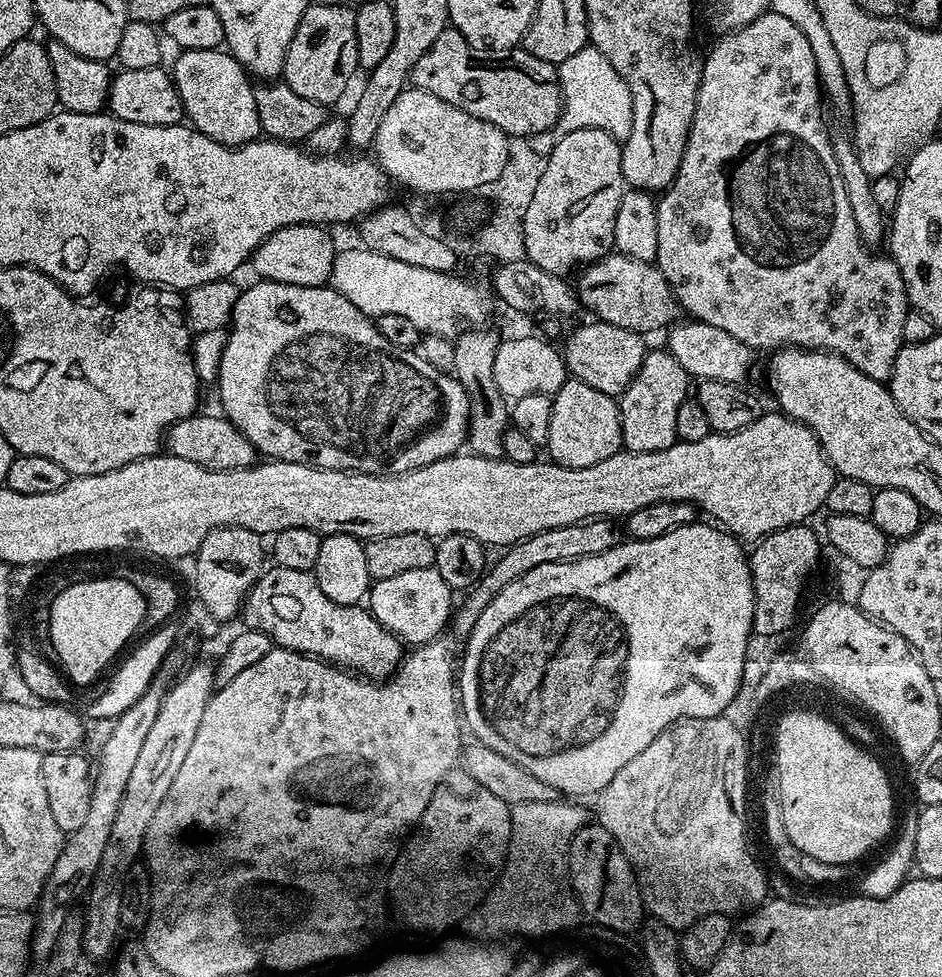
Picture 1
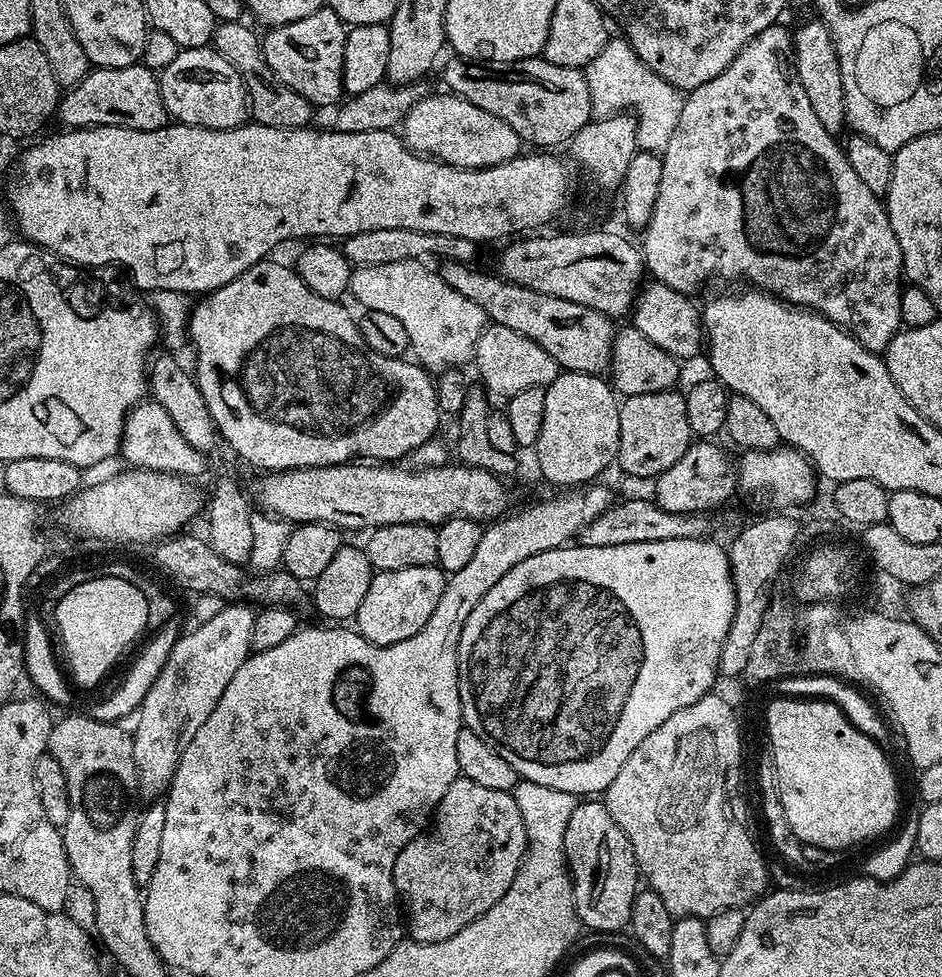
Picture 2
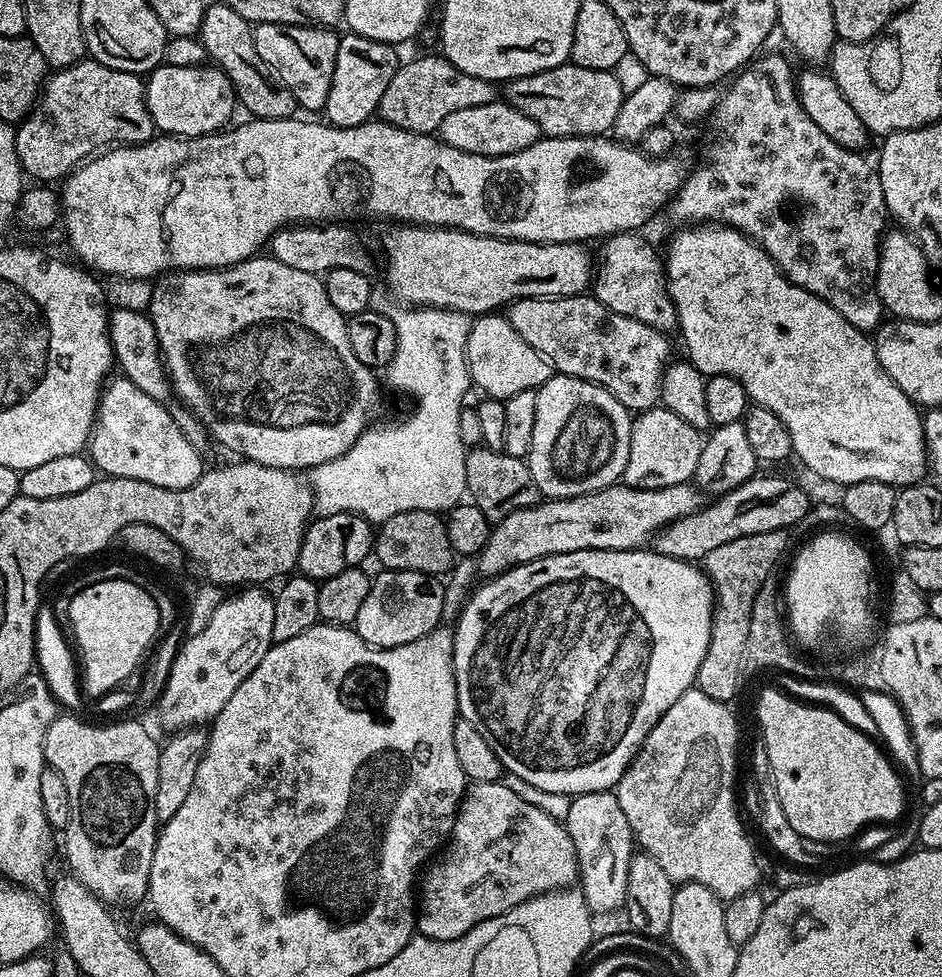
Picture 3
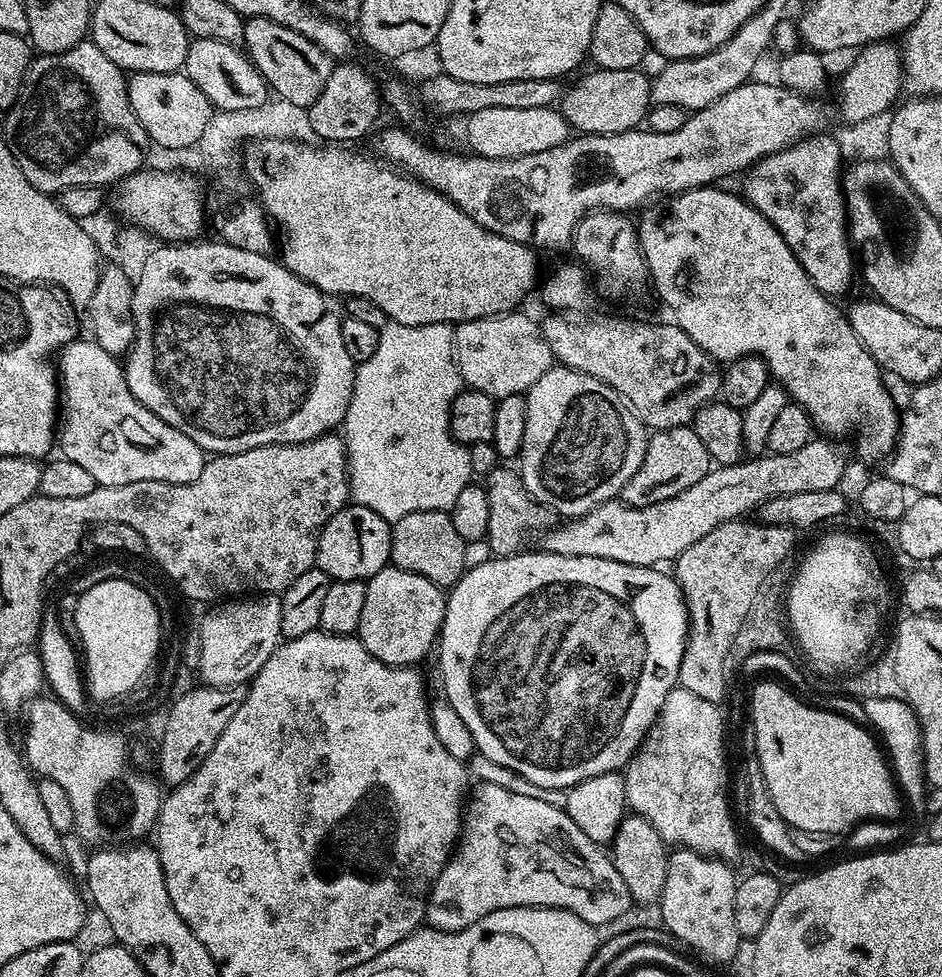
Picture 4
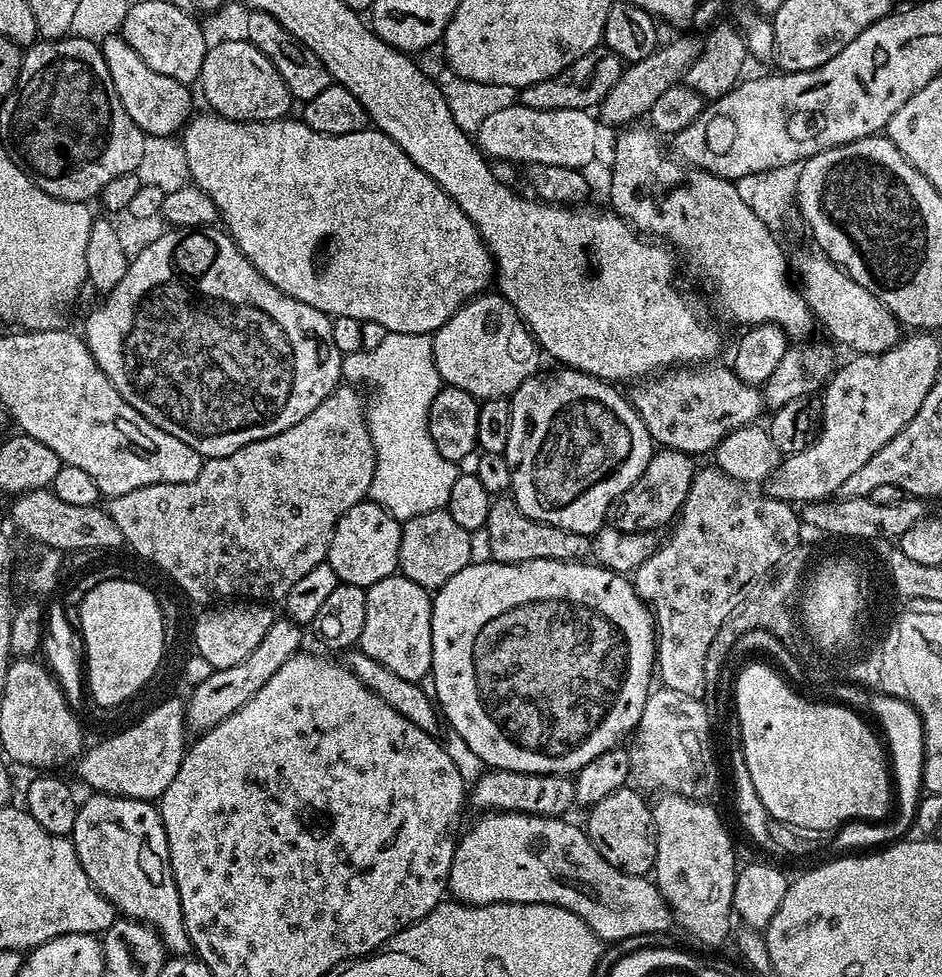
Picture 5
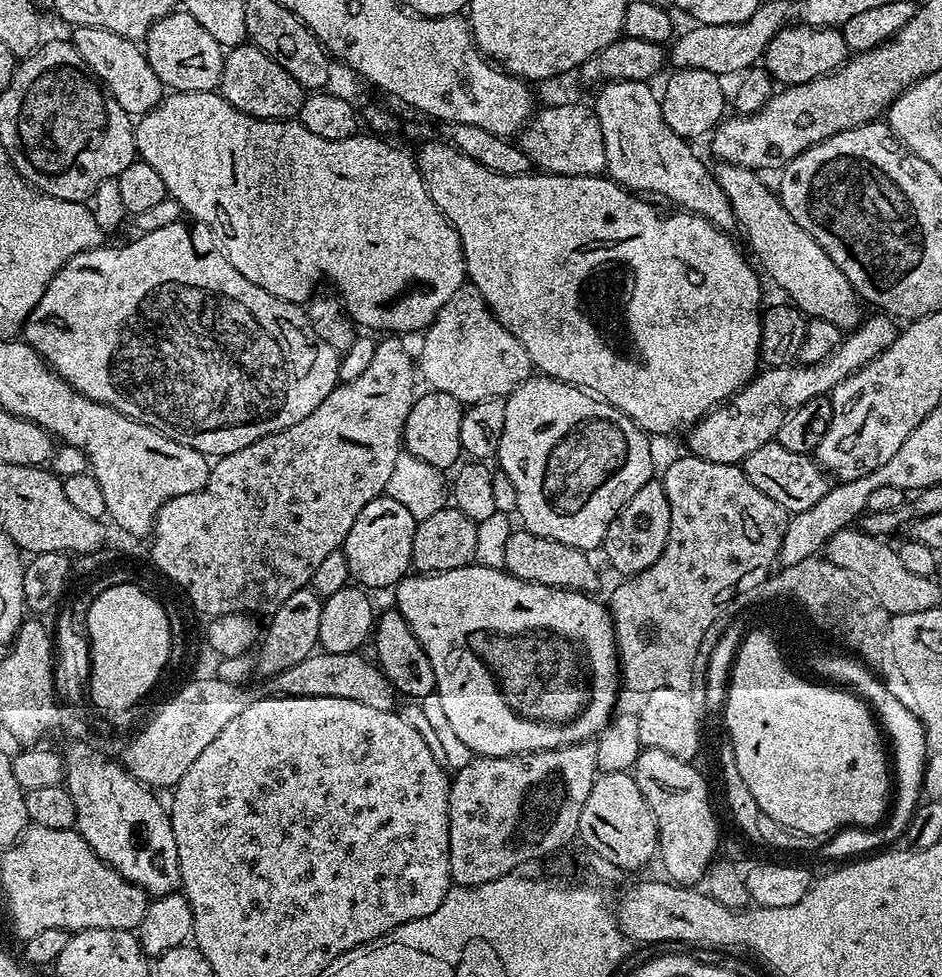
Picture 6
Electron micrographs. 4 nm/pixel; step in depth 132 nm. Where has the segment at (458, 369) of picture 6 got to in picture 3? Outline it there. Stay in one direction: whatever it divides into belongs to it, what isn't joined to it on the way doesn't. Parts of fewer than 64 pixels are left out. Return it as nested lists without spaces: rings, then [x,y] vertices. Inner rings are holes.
[[[480,314],[472,320],[472,329],[466,342],[466,362],[468,363],[468,378],[484,391],[485,397],[494,400],[509,400],[514,394],[522,394],[522,390],[535,390],[554,375],[552,363],[514,326],[510,326],[507,315]]]

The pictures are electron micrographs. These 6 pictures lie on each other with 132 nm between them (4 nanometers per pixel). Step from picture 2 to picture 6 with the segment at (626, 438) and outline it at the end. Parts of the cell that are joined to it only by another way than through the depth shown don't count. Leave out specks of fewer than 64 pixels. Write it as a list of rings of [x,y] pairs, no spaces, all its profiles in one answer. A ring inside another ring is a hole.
[[[653,478],[622,506],[622,510],[610,522],[608,533],[602,545],[602,552],[608,555],[612,568],[621,572],[621,577],[627,578],[645,572],[662,554],[662,550],[668,541],[670,534],[670,502],[666,496],[666,490],[659,479]]]

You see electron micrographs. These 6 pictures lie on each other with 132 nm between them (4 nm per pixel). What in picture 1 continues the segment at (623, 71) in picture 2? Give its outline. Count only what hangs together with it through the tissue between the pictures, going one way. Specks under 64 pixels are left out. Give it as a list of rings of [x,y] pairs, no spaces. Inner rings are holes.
[[[591,46],[578,50],[578,54],[566,58],[558,66],[560,74],[560,119],[556,121],[555,131],[563,134],[574,130],[606,130],[614,139],[623,142],[630,134],[632,126],[632,95],[630,86],[606,62],[602,54]]]

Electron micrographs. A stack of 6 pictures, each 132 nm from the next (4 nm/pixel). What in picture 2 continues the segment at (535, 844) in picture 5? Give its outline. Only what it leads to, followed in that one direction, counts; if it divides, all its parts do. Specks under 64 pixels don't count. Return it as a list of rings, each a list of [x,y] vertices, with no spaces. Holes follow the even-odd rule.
[[[457,778],[450,790],[442,794],[430,831],[425,830],[415,836],[394,862],[394,886],[406,917],[407,935],[423,944],[454,938],[458,930],[486,914],[486,910],[490,910],[506,890],[510,890],[527,851],[526,826],[511,792],[490,790],[486,786],[478,786],[478,782]]]

